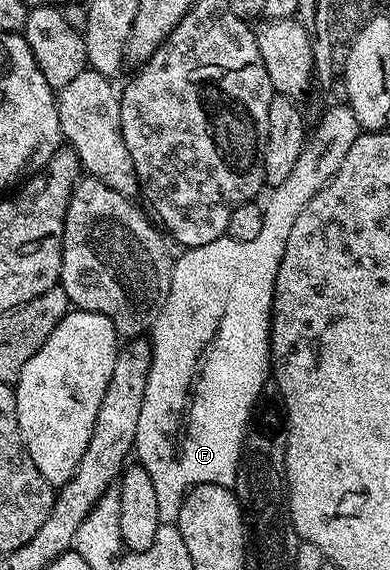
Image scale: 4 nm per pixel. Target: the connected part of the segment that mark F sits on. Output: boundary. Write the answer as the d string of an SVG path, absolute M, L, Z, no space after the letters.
M348 104L333 106L326 112L318 126L317 131L312 131L311 137L306 141L303 152L299 152L299 160L295 164L295 169L283 184L279 184L268 191L269 199L263 202L263 228L260 229L259 236L252 241L242 241L228 236L222 236L211 240L211 244L202 246L191 246L180 251L176 255L171 272L171 288L167 296L167 304L159 312L159 316L153 321L151 327L151 341L153 344L153 359L151 360L151 376L147 376L147 392L143 396L143 408L139 415L139 432L135 432L135 458L151 476L151 484L155 484L155 496L159 503L159 520L162 524L176 523L179 516L179 508L185 495L199 484L219 484L220 486L232 487L237 481L237 469L241 463L241 445L245 439L245 430L249 427L249 419L253 416L253 411L262 397L263 391L271 378L271 359L269 356L269 328L271 325L271 315L273 313L273 285L277 279L277 270L283 260L283 252L287 248L287 236L291 236L291 227L299 217L299 212L307 208L307 204L322 190L325 185L333 179L335 172L343 164L343 156L351 152L351 144L355 144L357 137L362 134L359 120L355 118L355 112L351 112Z

